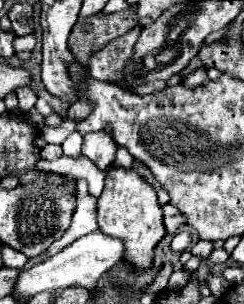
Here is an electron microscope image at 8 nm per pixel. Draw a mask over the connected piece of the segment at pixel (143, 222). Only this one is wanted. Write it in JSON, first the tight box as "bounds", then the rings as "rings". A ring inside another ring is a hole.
{"bounds":[97,167,165,273],"rings":[[[109,167],[105,171],[105,189],[99,197],[97,205],[97,223],[101,233],[121,239],[125,243],[125,253],[123,259],[135,269],[135,273],[143,273],[151,269],[153,259],[155,259],[155,247],[159,241],[165,237],[165,227],[163,227],[163,215],[161,215],[161,205],[157,203],[155,189],[147,185],[133,169],[117,169]]]}

